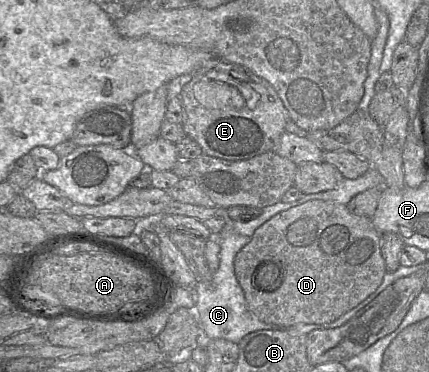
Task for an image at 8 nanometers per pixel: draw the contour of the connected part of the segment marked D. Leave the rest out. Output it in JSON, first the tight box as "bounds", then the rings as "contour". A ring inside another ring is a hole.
{"bounds":[234,200,386,328],"contour":[[[310,200],[274,215],[253,233],[250,241],[234,258],[234,273],[244,292],[249,311],[259,320],[279,328],[289,328],[299,323],[324,324],[336,320],[376,292],[386,272],[385,260],[381,253],[381,234],[375,229],[371,218],[350,213],[347,205],[323,200]]]}

